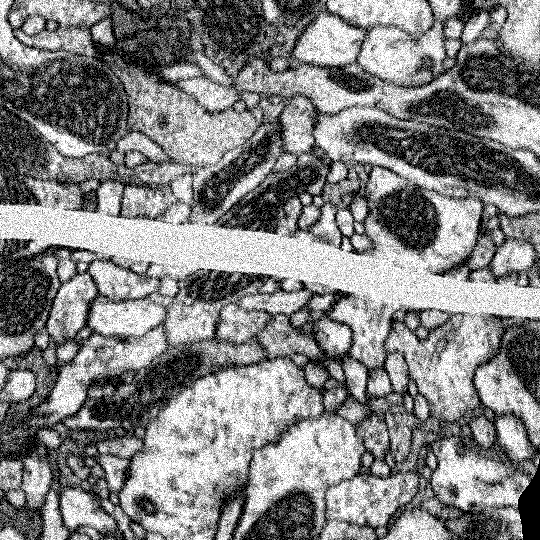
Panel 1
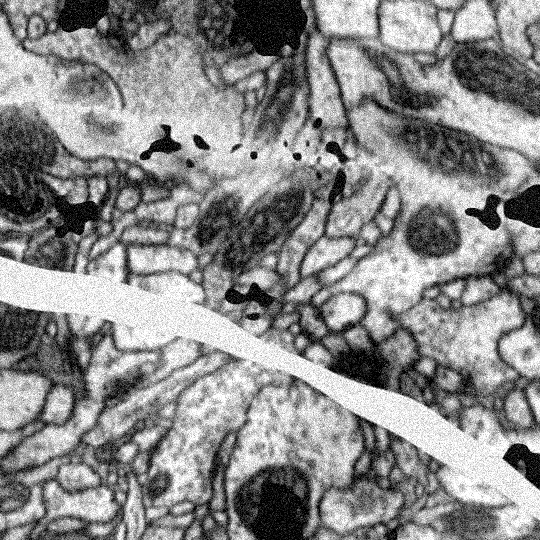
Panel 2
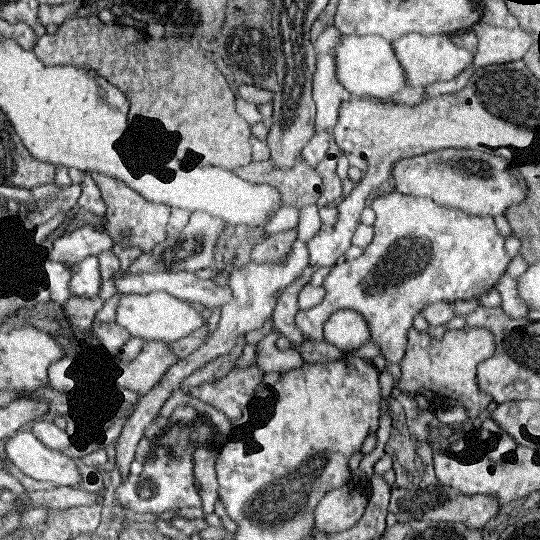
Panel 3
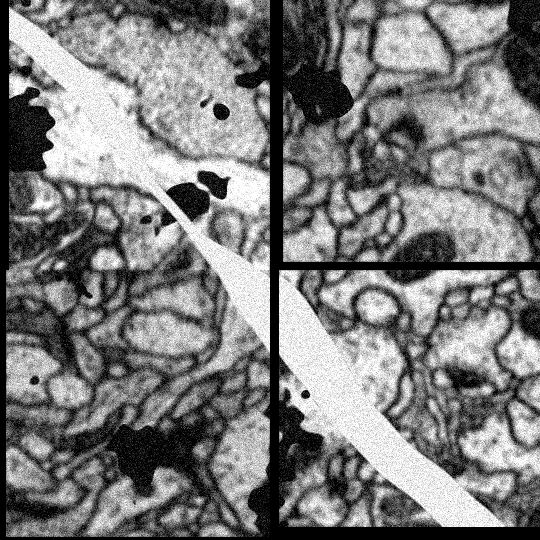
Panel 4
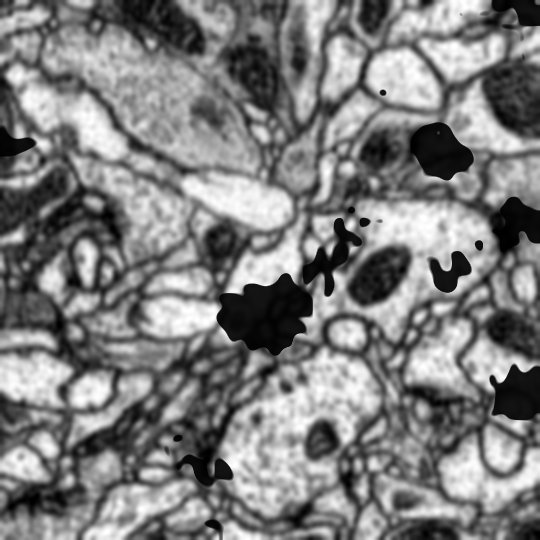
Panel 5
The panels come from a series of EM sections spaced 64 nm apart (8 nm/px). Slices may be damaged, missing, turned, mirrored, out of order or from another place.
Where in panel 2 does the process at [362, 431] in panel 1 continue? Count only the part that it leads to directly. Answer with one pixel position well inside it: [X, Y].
[382, 464]

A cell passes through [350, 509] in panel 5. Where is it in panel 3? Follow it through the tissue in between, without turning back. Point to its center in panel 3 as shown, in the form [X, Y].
[342, 510]

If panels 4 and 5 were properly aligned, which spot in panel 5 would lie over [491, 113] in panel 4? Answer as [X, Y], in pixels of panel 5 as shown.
[466, 134]

